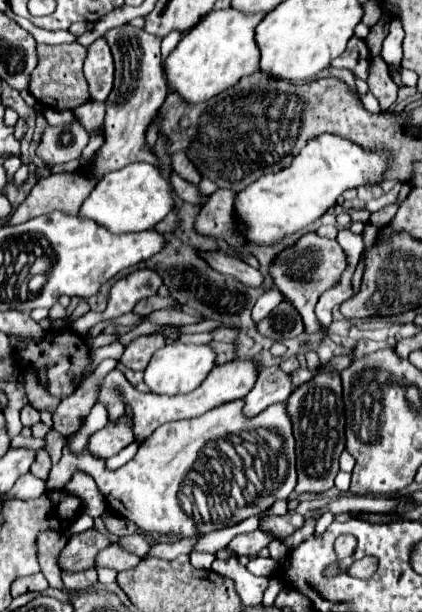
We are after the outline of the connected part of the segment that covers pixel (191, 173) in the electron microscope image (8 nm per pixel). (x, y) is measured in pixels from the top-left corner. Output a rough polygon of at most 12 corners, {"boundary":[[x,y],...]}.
{"boundary":[[186,152],[172,154],[172,168],[178,176],[198,184],[202,178]]}

